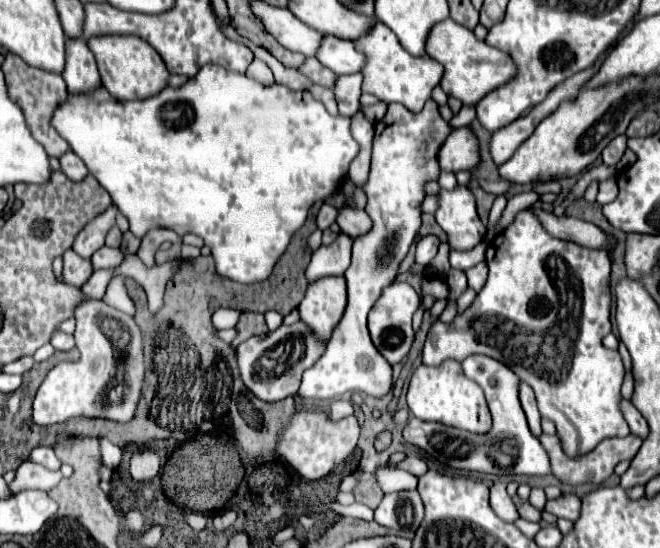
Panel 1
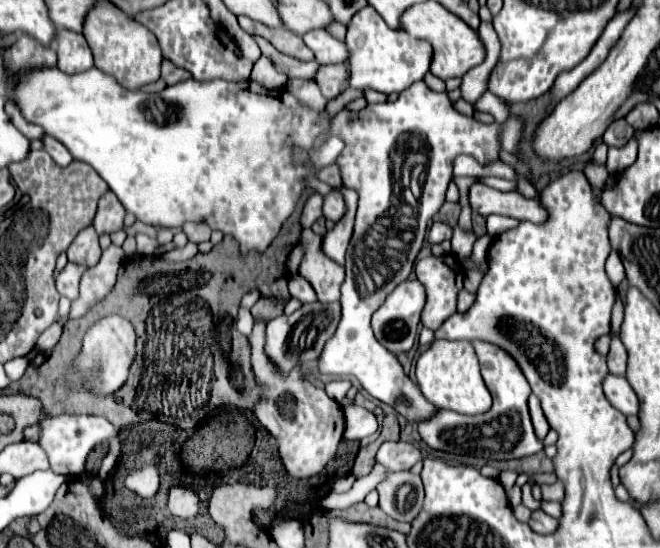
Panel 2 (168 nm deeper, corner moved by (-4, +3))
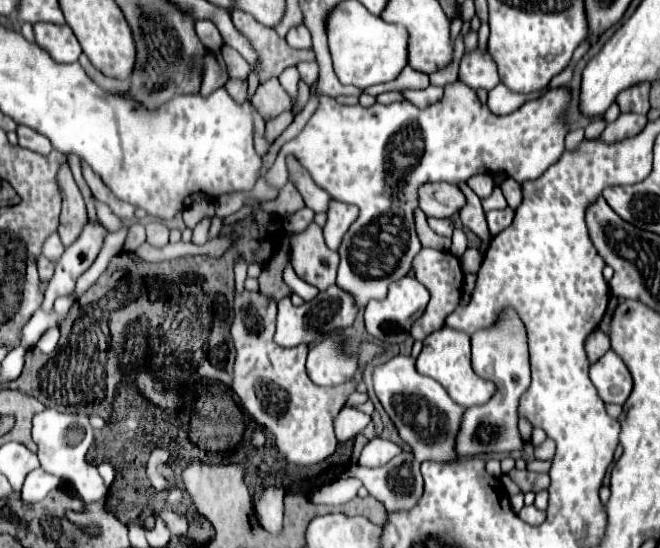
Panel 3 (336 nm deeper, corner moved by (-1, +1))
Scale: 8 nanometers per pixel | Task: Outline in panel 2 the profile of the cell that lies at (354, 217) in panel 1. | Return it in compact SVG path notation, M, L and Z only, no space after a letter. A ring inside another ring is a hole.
M332 191L330 195L324 197L324 217L332 219L334 223L340 221L340 217L344 217L346 213L346 203L342 201L342 195L338 191Z

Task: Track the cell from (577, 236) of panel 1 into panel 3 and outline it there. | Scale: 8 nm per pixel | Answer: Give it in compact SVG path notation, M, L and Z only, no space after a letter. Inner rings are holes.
M423 183L419 187L419 209L427 217L451 217L465 205L465 195L449 183Z

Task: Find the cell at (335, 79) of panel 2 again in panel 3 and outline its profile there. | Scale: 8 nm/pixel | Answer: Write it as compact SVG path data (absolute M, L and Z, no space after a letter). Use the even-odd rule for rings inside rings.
M297 63L297 71L307 85L317 81L317 77L319 77L319 65L317 63Z

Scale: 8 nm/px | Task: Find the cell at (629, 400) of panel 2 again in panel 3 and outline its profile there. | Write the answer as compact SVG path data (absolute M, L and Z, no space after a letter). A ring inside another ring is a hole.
M609 349L597 363L591 365L589 377L605 403L623 405L633 387L627 365L613 349Z

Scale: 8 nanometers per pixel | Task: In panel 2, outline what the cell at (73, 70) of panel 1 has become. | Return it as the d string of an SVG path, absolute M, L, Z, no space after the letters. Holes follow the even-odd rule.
M64 29L58 31L56 53L58 53L58 69L68 75L82 73L82 71L94 67L92 51L90 51L84 35L80 35L80 33L64 31Z

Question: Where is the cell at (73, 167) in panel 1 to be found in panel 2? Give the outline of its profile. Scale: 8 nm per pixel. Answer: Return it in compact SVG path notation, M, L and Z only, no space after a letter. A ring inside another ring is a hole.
M46 135L46 137L44 137L44 149L52 155L52 159L54 159L58 165L70 165L70 163L72 163L70 153L66 151L66 147L64 147L58 139Z

